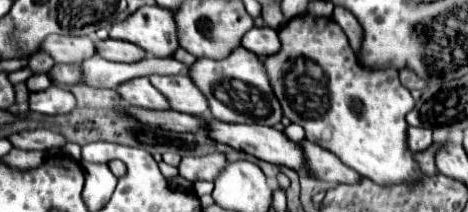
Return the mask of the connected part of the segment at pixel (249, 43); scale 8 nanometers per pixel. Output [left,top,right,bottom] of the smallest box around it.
[243,27,281,57]

